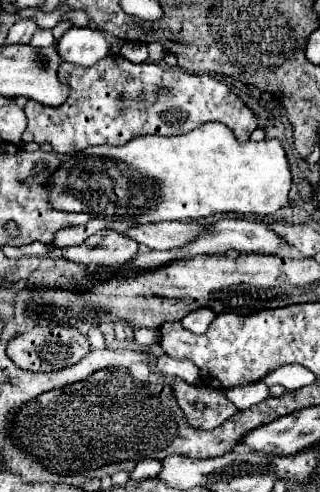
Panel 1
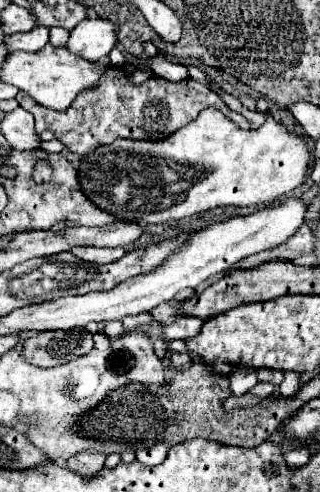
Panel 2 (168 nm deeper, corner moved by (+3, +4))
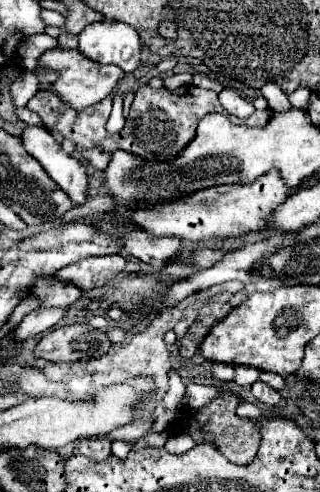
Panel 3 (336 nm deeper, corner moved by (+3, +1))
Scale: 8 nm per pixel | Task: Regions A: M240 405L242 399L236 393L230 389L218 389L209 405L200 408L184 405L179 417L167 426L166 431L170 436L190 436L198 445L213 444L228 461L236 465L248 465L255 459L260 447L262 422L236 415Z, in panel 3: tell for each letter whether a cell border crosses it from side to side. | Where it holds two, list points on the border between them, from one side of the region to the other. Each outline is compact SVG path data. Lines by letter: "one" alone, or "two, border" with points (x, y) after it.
A: one

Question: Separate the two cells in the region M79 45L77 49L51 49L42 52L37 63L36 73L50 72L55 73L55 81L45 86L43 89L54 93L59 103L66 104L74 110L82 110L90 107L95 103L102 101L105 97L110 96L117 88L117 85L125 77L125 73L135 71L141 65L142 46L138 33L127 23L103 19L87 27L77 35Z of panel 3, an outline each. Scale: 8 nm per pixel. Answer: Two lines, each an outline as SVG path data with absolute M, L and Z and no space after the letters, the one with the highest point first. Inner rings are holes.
M104 18L87 25L77 36L77 48L88 59L118 65L126 74L141 65L141 41L134 27L127 23Z
M55 48L43 51L42 55L40 55L40 58L38 59L36 73L45 72L46 70L50 70L50 72L55 73L55 81L45 86L43 89L54 93L59 103L66 104L74 110L85 109L85 107L90 107L91 105L102 101L105 97L110 96L115 91L115 88L117 88L120 81L125 77L124 70L121 69L121 67L118 67L118 65L95 62L93 59L88 59L88 57L85 57L78 48Z

